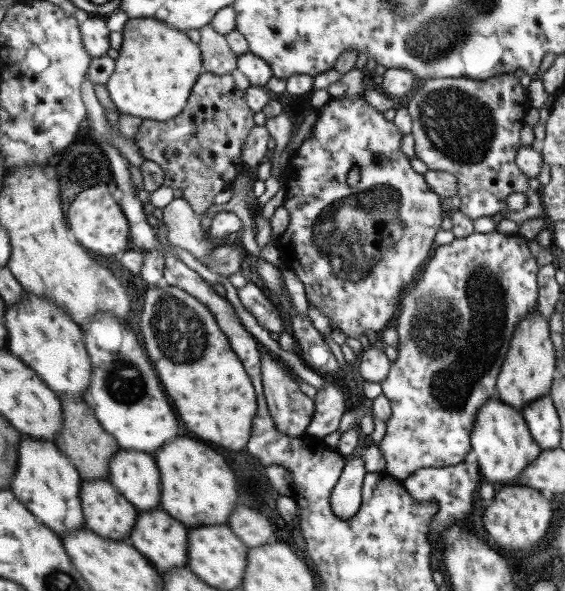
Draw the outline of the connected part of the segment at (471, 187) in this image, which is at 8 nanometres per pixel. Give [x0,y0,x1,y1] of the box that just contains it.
[406,74,530,220]

